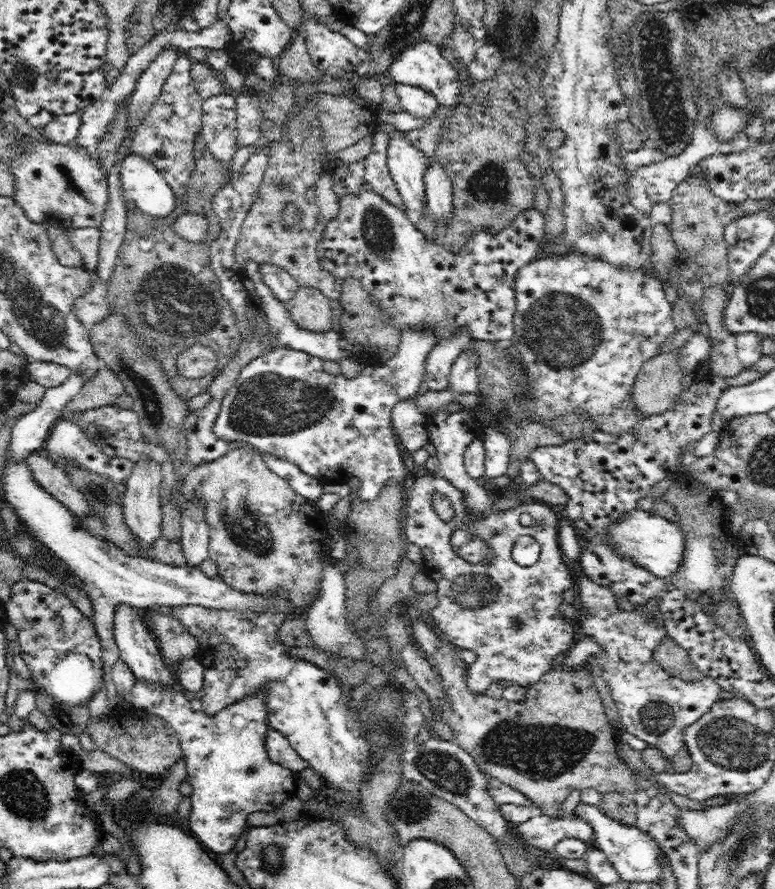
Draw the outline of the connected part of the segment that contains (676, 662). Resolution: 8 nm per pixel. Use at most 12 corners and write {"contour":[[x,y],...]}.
{"contour":[[670,635],[653,659],[670,676],[696,682],[703,672]]}

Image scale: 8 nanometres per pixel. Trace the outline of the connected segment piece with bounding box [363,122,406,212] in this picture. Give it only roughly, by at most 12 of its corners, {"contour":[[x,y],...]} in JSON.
{"contour":[[382,122],[363,158],[363,177],[380,197],[406,212],[387,165],[396,132]]}

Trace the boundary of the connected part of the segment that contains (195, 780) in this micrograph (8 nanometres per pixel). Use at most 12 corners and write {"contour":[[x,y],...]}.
{"contour":[[136,680],[123,699],[164,718],[187,766],[190,830],[234,849],[247,818],[296,796],[266,752],[262,689],[212,716]]}

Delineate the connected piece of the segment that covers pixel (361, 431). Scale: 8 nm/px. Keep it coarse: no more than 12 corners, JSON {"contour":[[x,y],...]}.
{"contour":[[401,332],[359,376],[274,348],[212,431],[362,500],[403,486],[391,410],[439,338]]}

